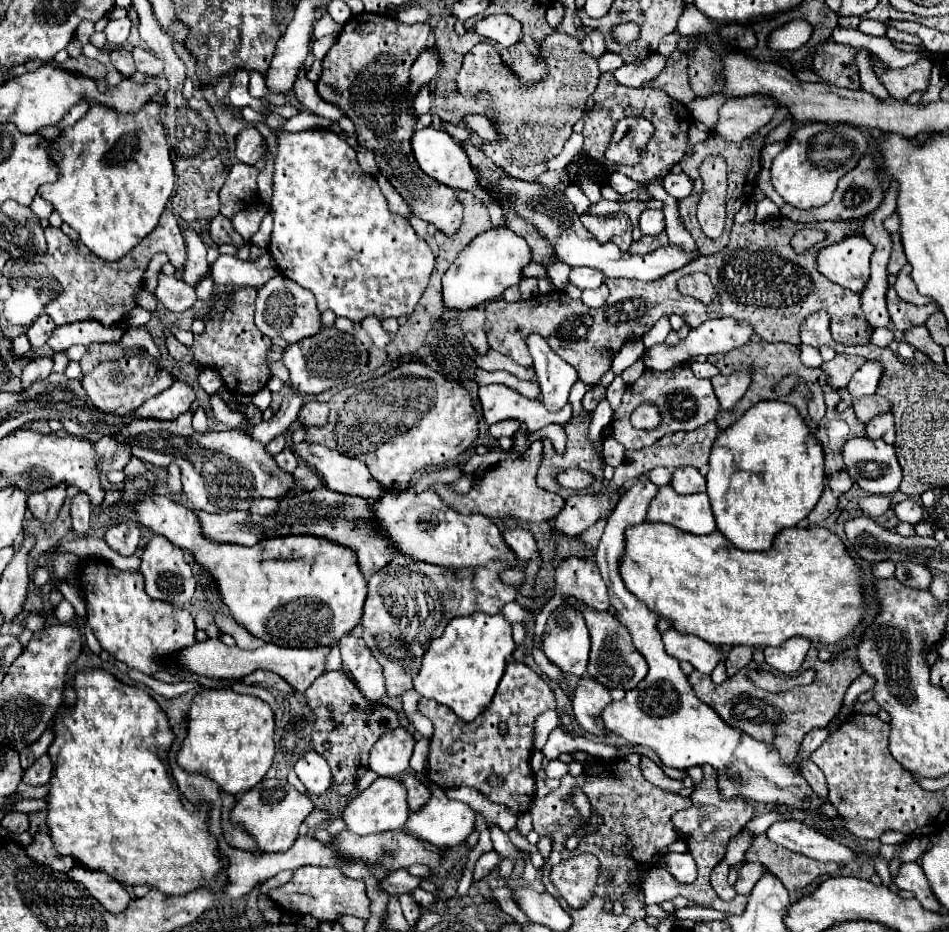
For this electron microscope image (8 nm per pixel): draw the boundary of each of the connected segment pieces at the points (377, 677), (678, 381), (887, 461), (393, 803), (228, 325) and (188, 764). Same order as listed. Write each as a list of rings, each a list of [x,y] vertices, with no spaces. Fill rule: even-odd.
[[[345,635],[339,641],[341,649],[341,671],[351,673],[357,687],[369,701],[379,701],[385,695],[383,671],[375,661],[373,653],[367,649],[363,639]]]
[[[677,365],[675,369],[669,369],[669,371],[647,369],[633,385],[627,385],[623,399],[621,399],[621,405],[613,415],[613,423],[611,423],[613,425],[613,437],[625,449],[643,449],[643,447],[649,447],[655,441],[659,441],[663,435],[677,433],[677,431],[693,431],[705,423],[713,421],[717,411],[719,411],[719,401],[713,393],[711,381],[695,377],[687,365]],[[645,401],[655,403],[663,415],[663,423],[653,431],[633,429],[629,423],[631,413]]]
[[[855,439],[843,447],[849,477],[867,493],[889,495],[899,489],[901,467],[895,447],[883,441]]]
[[[377,777],[369,785],[369,789],[359,793],[343,811],[343,821],[345,821],[347,829],[357,835],[403,829],[407,819],[409,819],[409,805],[407,805],[405,785],[399,779],[385,779],[385,777]]]
[[[239,289],[233,293],[233,309],[225,311],[223,321],[209,321],[205,323],[205,331],[201,335],[193,335],[193,345],[187,347],[181,341],[177,341],[173,335],[167,335],[167,351],[175,361],[181,363],[197,363],[201,367],[215,369],[229,391],[235,391],[239,395],[255,395],[259,389],[263,389],[271,377],[269,371],[269,351],[273,349],[273,343],[269,337],[263,337],[253,323],[253,311],[255,311],[255,295],[257,289]]]
[[[229,687],[223,689],[203,689],[193,697],[191,709],[189,709],[189,727],[187,727],[187,737],[183,741],[183,749],[179,751],[179,765],[187,771],[197,771],[205,773],[207,777],[213,779],[223,791],[227,793],[241,793],[249,791],[255,787],[265,773],[269,771],[275,755],[275,743],[273,743],[273,711],[269,703],[261,701],[259,697],[253,695],[241,695],[235,693]]]

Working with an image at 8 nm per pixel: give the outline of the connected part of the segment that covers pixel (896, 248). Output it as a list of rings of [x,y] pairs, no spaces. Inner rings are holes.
[[[895,233],[895,235],[893,235],[893,253],[891,253],[891,259],[889,259],[889,267],[887,267],[887,271],[895,275],[905,263],[907,263],[907,257],[905,257],[905,251],[903,251],[901,237]]]

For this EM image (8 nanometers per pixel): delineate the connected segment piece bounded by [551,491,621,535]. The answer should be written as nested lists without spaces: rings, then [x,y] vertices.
[[[621,491],[617,493],[599,493],[599,495],[573,495],[565,501],[563,511],[551,525],[567,535],[581,535],[589,529],[597,519],[605,517],[619,499]]]

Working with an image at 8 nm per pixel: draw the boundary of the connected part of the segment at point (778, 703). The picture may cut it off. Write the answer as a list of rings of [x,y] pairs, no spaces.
[[[811,647],[807,657],[799,672],[803,672],[809,667],[813,667],[817,671],[817,679],[811,685],[805,687],[795,687],[783,693],[769,693],[765,689],[755,687],[751,681],[747,681],[747,671],[755,668],[765,668],[773,670],[770,666],[764,664],[749,664],[745,669],[741,669],[737,675],[733,675],[731,679],[727,679],[721,685],[715,685],[711,681],[709,675],[703,675],[699,671],[693,671],[689,677],[689,683],[695,691],[695,695],[699,697],[699,701],[703,701],[705,705],[709,705],[711,709],[715,709],[715,713],[733,729],[739,729],[741,733],[767,743],[769,747],[777,749],[783,763],[791,765],[797,757],[799,745],[803,741],[803,737],[817,727],[827,727],[839,713],[841,703],[843,703],[843,695],[847,691],[847,687],[863,673],[861,665],[855,659],[835,659],[833,663],[829,661],[821,661],[817,657],[817,649]]]

